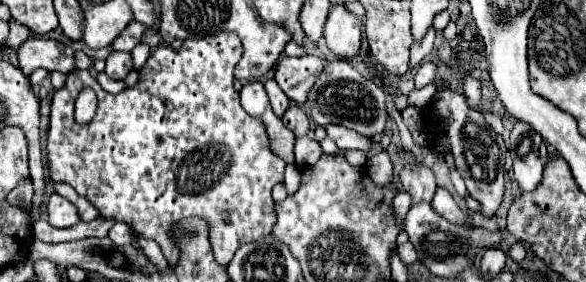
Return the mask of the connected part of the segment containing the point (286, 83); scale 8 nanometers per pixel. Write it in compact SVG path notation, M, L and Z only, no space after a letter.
M315 55L283 57L275 67L275 81L293 103L303 105L307 101L311 83L315 83L321 69L323 59Z

